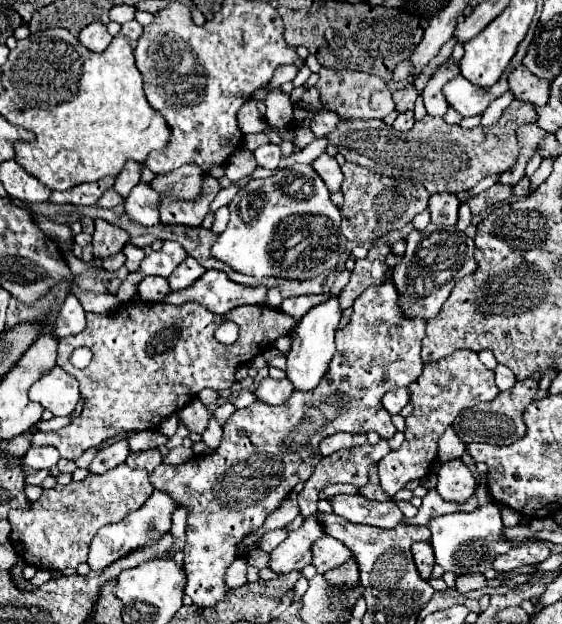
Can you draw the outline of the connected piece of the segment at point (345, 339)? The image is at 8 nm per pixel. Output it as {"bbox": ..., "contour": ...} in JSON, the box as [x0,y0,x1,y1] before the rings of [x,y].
{"bbox":[151,269,425,607],"contour":[[[393,269],[387,271],[385,283],[373,285],[363,291],[361,297],[353,303],[351,321],[337,331],[337,351],[329,363],[329,371],[323,375],[321,383],[313,391],[293,391],[291,397],[281,405],[267,405],[255,401],[245,409],[237,409],[223,427],[221,445],[213,455],[199,457],[195,455],[189,463],[167,465],[161,463],[151,473],[151,483],[155,489],[169,491],[179,505],[189,507],[187,517],[187,537],[185,537],[185,575],[187,587],[185,593],[199,607],[213,607],[227,597],[225,571],[239,557],[237,545],[251,533],[263,527],[269,513],[273,513],[281,501],[293,491],[299,481],[307,481],[323,457],[319,453],[319,441],[327,435],[349,431],[349,433],[369,433],[377,431],[383,439],[395,435],[395,425],[391,423],[389,411],[383,409],[383,395],[397,387],[409,387],[421,371],[421,341],[425,339],[425,319],[423,317],[405,317],[399,307],[399,293],[393,283]]]}

